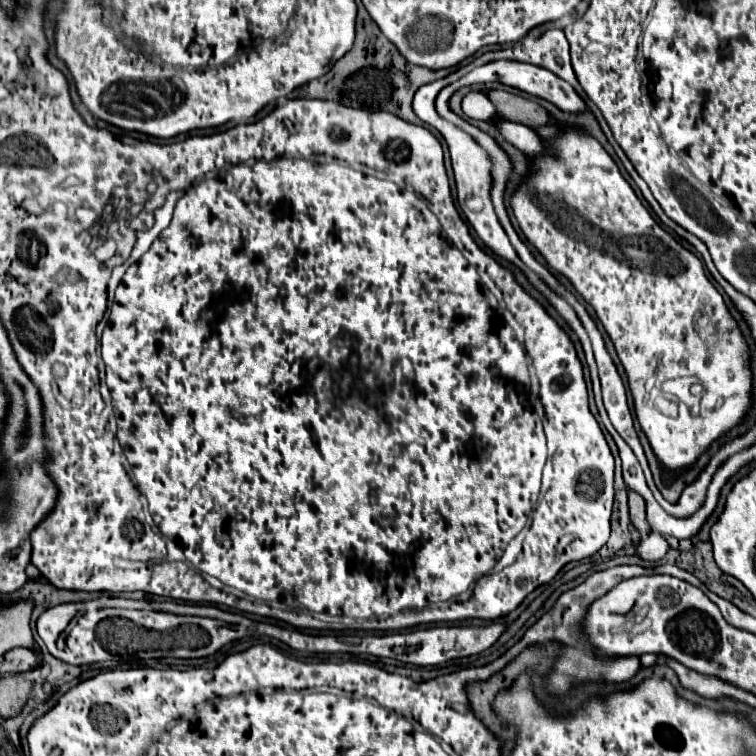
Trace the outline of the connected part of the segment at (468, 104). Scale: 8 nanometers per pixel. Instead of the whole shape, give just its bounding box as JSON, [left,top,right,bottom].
[461,92,496,121]

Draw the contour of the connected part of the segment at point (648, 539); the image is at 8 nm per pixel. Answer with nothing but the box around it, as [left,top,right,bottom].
[637,534,669,562]

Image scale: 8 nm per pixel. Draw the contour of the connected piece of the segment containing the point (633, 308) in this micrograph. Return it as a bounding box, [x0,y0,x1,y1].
[511,124,753,470]

